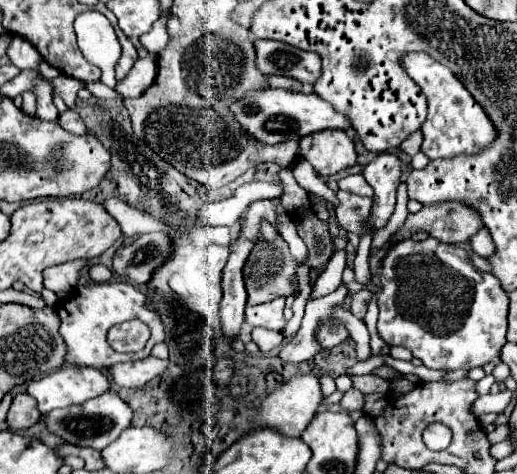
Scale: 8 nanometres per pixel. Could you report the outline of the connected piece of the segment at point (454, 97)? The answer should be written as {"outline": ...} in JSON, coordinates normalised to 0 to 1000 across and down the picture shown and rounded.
{"outline":[[[807,110],[807,114],[787,114],[779,122],[779,143],[803,169],[803,177],[814,181],[830,219],[826,253],[814,266],[822,291],[814,321],[822,321],[834,338],[841,338],[841,333],[876,333],[888,325],[923,325],[926,316],[950,308],[950,300],[957,295],[950,249],[919,215],[919,207],[911,207],[911,198],[865,139],[830,122],[830,114],[822,110]]]}

